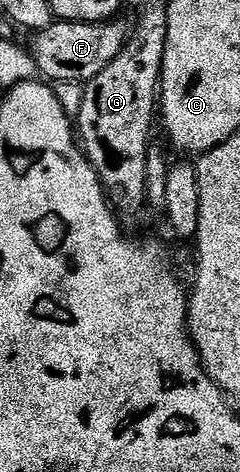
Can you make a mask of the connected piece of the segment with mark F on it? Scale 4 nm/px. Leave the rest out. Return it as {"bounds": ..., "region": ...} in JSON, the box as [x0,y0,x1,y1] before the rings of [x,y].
{"bounds":[33,17,131,85],"region":[[[115,17],[105,23],[55,21],[51,27],[33,36],[35,65],[42,75],[47,75],[43,75],[47,80],[55,84],[76,82],[85,85],[92,77],[96,77],[96,73],[100,73],[100,69],[112,65],[112,61],[120,57],[124,45],[130,42],[131,30],[131,24],[125,23],[122,17]]]}

